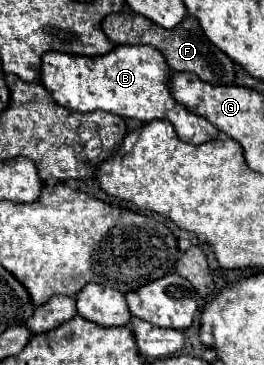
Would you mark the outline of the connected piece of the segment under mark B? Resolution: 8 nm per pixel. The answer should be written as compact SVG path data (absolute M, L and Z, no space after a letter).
M116 46L108 54L94 58L50 50L48 54L44 54L40 68L40 82L44 84L44 88L48 88L54 102L68 110L104 110L122 118L136 118L142 122L150 122L156 118L170 120L176 128L178 138L188 144L202 144L218 136L216 126L196 114L190 114L190 110L180 106L172 98L166 86L170 68L166 66L164 56L152 46Z

